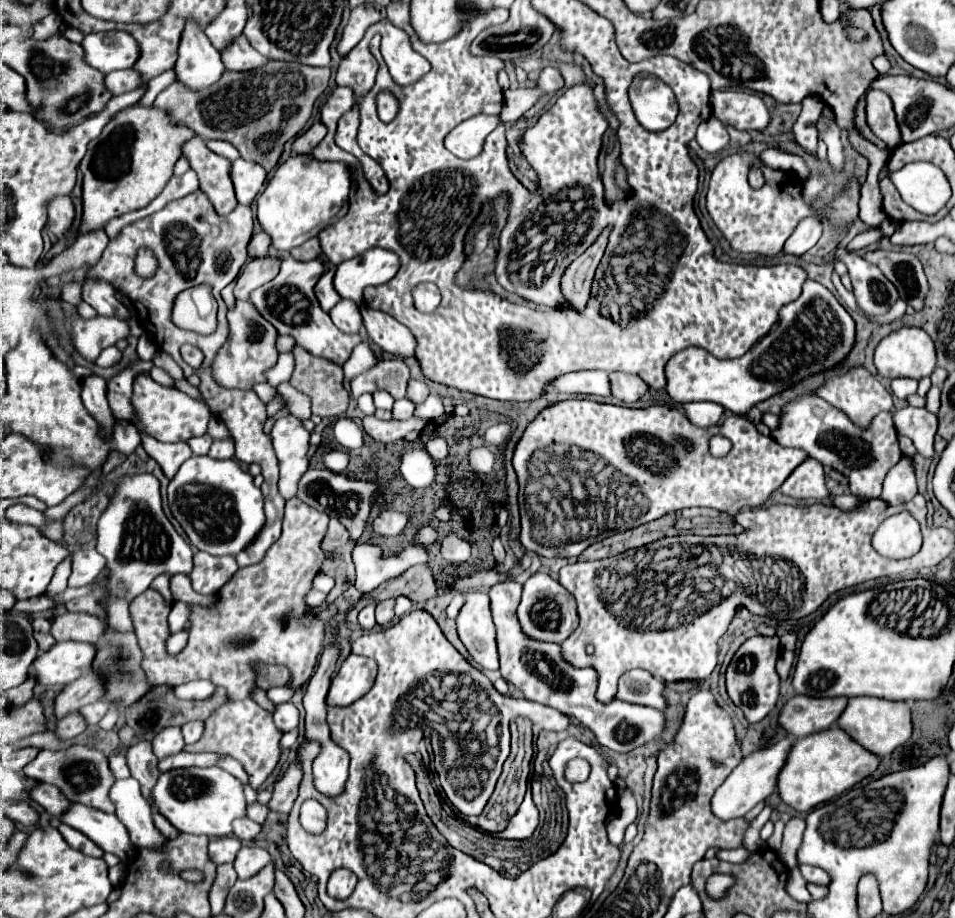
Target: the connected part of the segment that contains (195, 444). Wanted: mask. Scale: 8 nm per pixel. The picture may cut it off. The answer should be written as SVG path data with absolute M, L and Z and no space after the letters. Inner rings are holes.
M204 433L202 437L194 437L194 439L188 439L188 445L192 449L194 455L206 455L210 445L212 445L212 437L208 433Z

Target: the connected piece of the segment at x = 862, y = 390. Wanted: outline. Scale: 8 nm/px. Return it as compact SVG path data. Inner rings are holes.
M852 367L846 373L828 379L826 383L822 383L822 387L816 389L816 395L832 403L832 407L838 407L842 413L846 413L848 419L858 427L868 427L868 423L872 423L872 419L878 413L892 409L892 395L866 367Z

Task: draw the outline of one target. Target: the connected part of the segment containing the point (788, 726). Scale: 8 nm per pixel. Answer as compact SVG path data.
M794 695L786 701L778 715L778 725L794 737L806 737L828 729L836 723L846 707L846 697L816 699L806 695Z

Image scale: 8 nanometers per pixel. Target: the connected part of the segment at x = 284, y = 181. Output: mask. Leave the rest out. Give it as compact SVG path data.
M292 155L274 171L264 193L258 197L258 221L278 251L290 251L334 223L346 205L350 185L350 167L346 163L318 161L312 155Z

